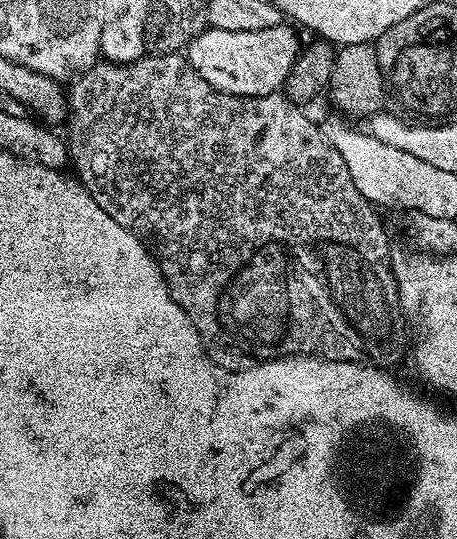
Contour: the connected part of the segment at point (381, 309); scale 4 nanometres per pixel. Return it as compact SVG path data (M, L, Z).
M147 53L132 63L100 61L74 76L69 86L65 142L70 166L75 166L74 174L93 201L97 201L117 225L148 240L155 239L153 251L163 270L163 279L177 305L181 305L191 318L192 328L198 333L210 362L224 369L238 369L248 361L281 361L287 355L317 355L330 361L364 361L370 355L376 355L383 363L390 361L391 334L395 331L395 322L401 319L399 290L395 274L391 272L392 244L387 244L387 231L379 220L376 204L357 191L341 153L319 133L300 104L282 93L245 97L213 89L213 85L209 85L209 81L205 81L205 77L201 77L201 73L188 65L179 53Z

